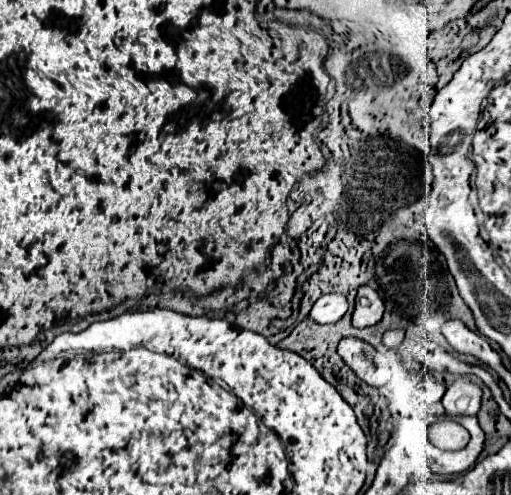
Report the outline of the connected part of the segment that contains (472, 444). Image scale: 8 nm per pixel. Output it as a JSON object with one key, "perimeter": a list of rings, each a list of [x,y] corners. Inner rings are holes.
{"perimeter":[[[454,416],[452,420],[462,424],[470,432],[470,442],[466,444],[464,450],[456,450],[456,452],[438,450],[432,444],[428,444],[430,446],[430,458],[434,460],[432,462],[434,474],[452,476],[452,474],[466,472],[476,462],[476,458],[478,458],[478,454],[482,452],[482,446],[484,446],[484,430],[480,428],[476,416]]]}

